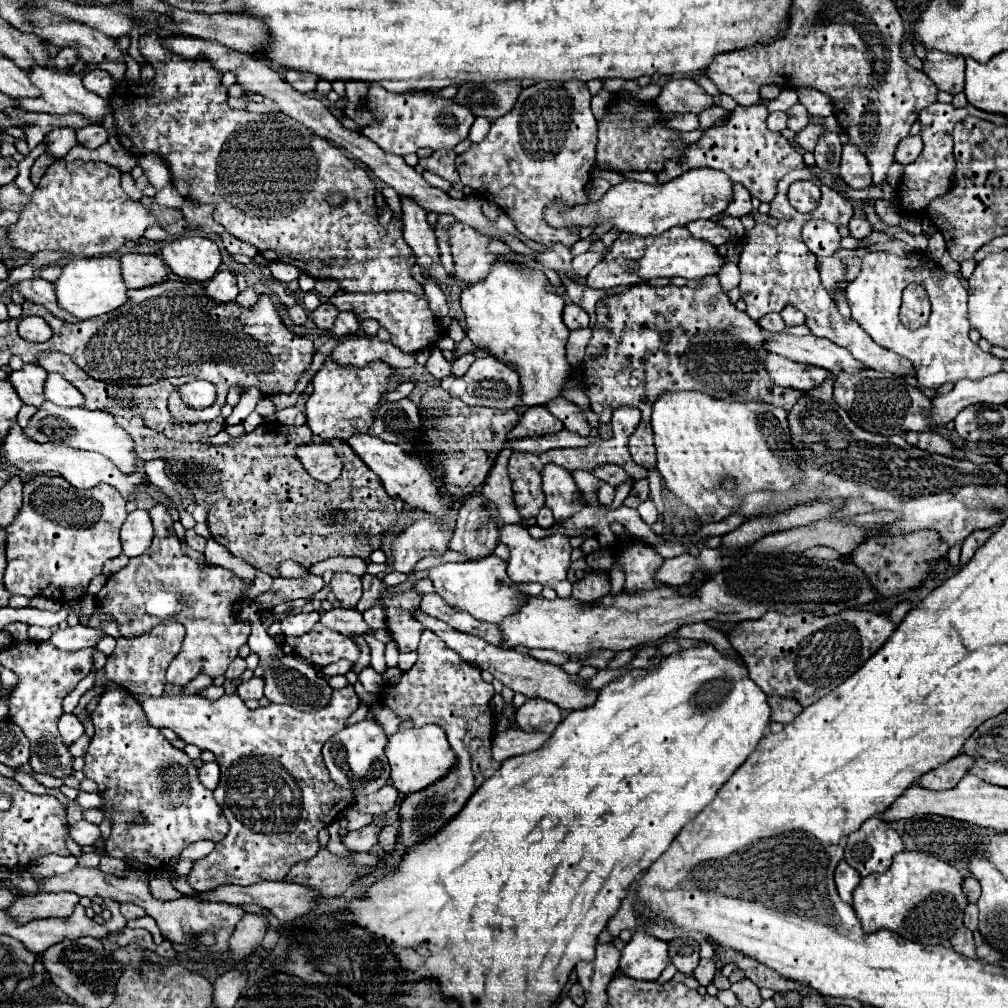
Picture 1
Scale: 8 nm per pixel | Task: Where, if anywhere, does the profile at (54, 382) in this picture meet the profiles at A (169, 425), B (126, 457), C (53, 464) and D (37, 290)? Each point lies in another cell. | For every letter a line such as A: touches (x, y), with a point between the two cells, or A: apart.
A: touches (71, 384)
B: touches (63, 405)
C: apart
D: apart

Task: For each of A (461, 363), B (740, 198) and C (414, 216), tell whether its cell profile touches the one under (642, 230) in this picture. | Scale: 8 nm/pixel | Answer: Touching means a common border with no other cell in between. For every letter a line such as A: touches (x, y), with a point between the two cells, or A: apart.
A: apart
B: touches (731, 197)
C: apart

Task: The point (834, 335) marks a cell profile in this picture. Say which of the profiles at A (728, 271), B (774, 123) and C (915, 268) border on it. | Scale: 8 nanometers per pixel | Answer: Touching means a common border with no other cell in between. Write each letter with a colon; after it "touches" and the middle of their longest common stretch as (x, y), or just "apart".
A: touches (739, 274)
B: apart
C: touches (883, 346)

